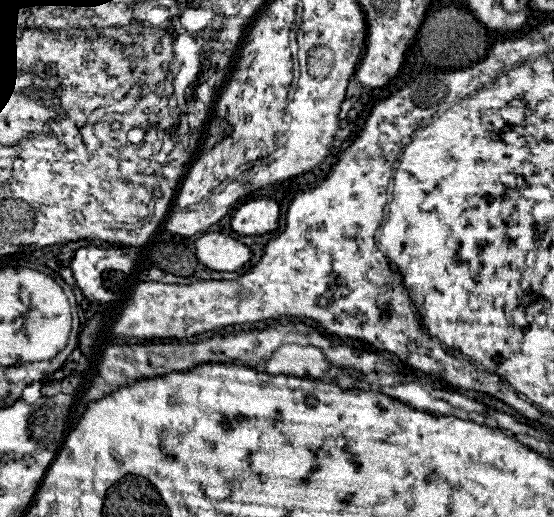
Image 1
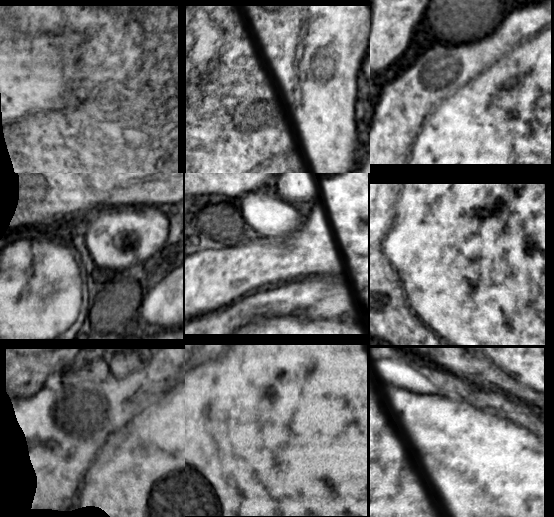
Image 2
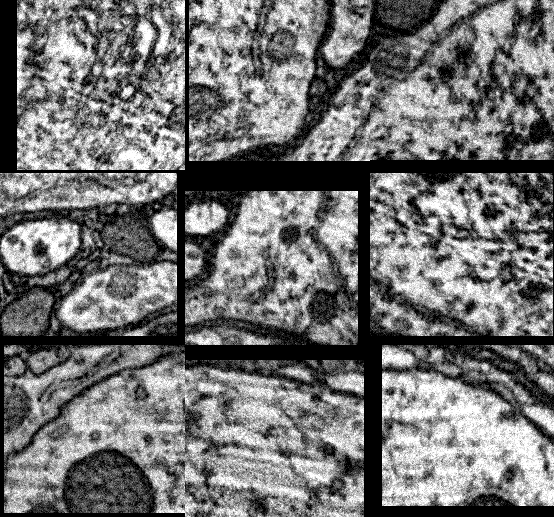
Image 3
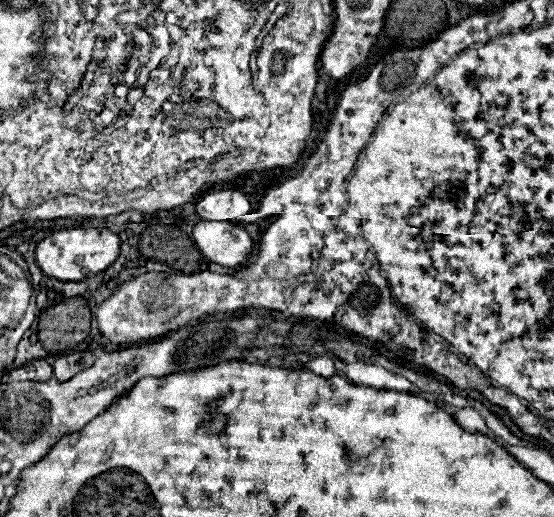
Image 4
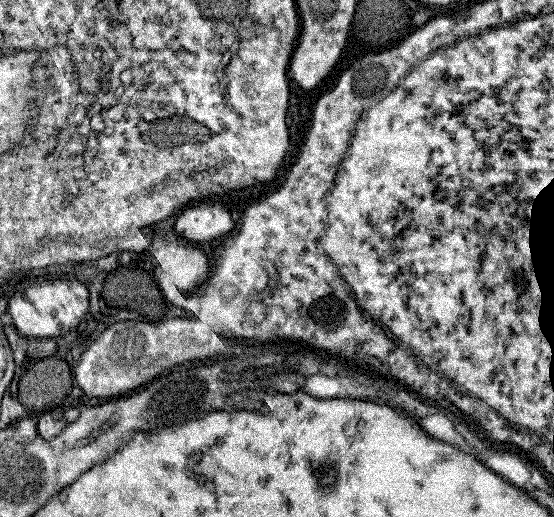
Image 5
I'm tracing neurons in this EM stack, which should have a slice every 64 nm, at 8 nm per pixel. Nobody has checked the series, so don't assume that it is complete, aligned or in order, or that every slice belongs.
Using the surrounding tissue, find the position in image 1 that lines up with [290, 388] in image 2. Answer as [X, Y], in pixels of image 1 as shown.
[249, 430]

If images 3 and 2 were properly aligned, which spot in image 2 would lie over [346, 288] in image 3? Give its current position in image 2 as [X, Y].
[402, 291]

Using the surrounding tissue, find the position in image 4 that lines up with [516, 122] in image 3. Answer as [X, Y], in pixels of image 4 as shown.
[523, 150]

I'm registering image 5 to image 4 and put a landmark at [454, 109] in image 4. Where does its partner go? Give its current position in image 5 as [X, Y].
[427, 108]

